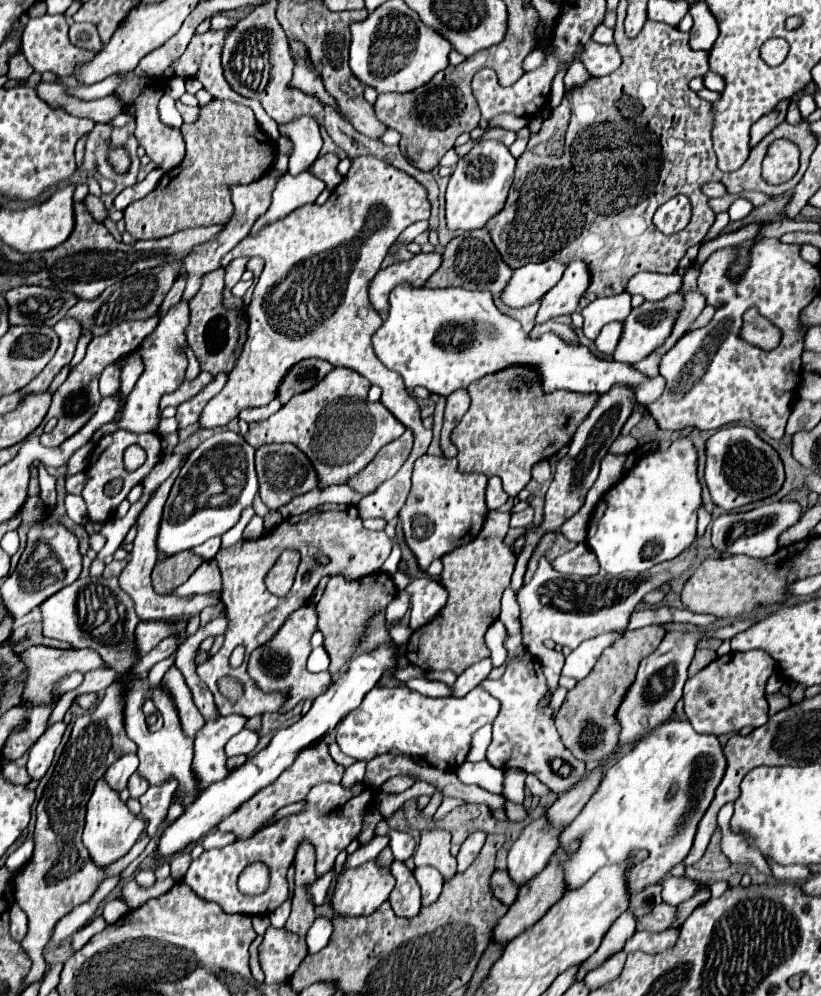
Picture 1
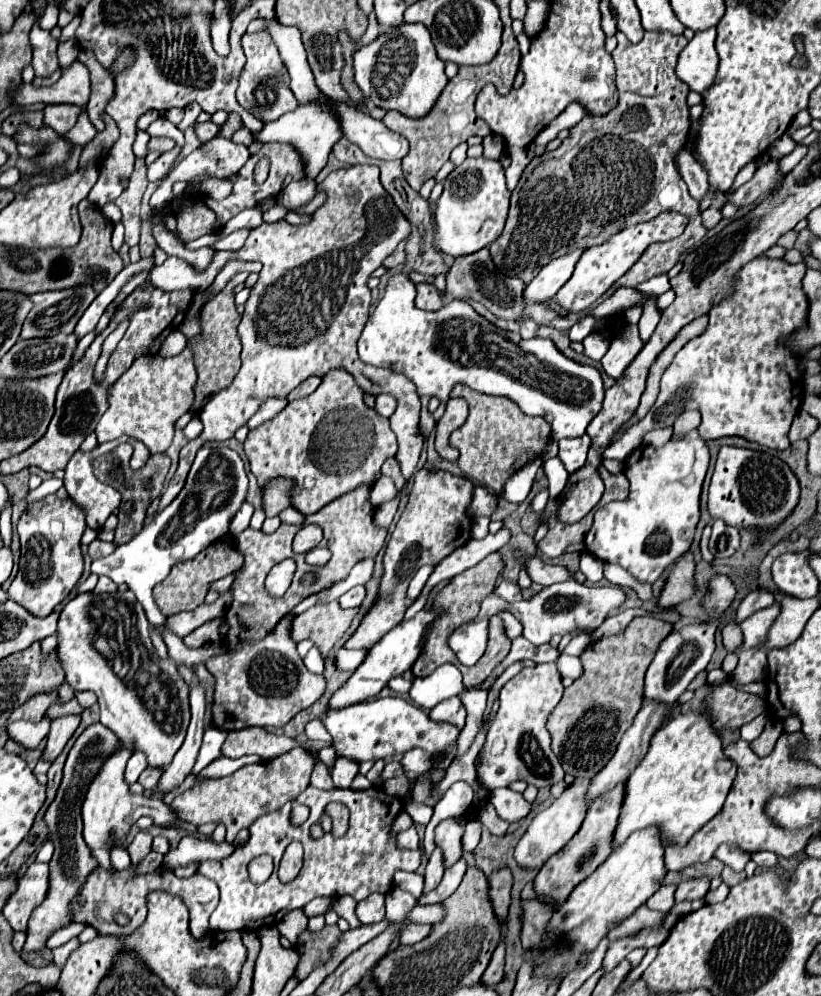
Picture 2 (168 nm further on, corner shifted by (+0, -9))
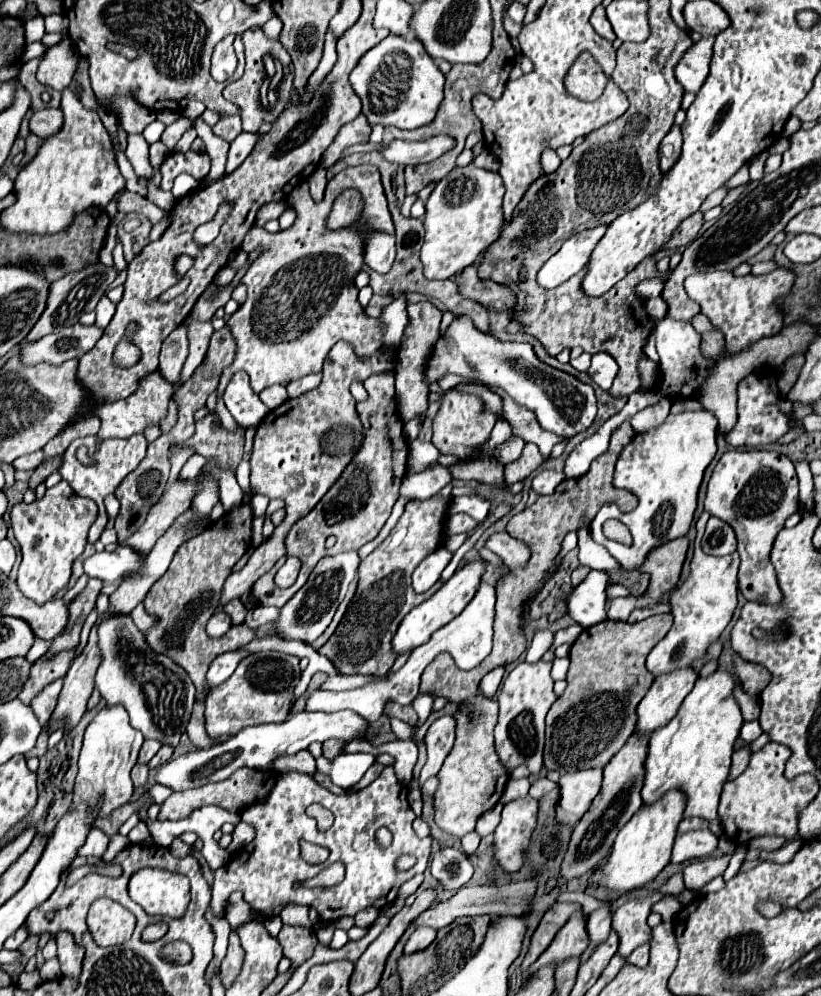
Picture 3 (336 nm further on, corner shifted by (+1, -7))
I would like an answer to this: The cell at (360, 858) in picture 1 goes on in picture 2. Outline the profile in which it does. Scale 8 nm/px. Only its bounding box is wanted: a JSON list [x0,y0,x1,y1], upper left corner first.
[397,827,419,849]

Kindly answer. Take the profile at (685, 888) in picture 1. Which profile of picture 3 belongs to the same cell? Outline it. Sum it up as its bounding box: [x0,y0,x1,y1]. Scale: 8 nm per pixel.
[684,853,730,889]

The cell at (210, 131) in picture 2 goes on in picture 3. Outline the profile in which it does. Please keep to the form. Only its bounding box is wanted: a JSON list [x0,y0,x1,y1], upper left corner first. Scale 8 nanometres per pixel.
[212,115,242,143]

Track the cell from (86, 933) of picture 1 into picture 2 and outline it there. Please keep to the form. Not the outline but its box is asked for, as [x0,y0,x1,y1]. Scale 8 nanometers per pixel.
[53,937,81,969]

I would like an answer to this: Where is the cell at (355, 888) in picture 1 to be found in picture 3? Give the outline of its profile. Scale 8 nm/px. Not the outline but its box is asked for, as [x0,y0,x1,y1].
[354,907,380,927]

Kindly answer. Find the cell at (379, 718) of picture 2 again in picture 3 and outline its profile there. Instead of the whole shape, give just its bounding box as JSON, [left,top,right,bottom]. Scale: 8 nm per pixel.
[156,711,368,793]

